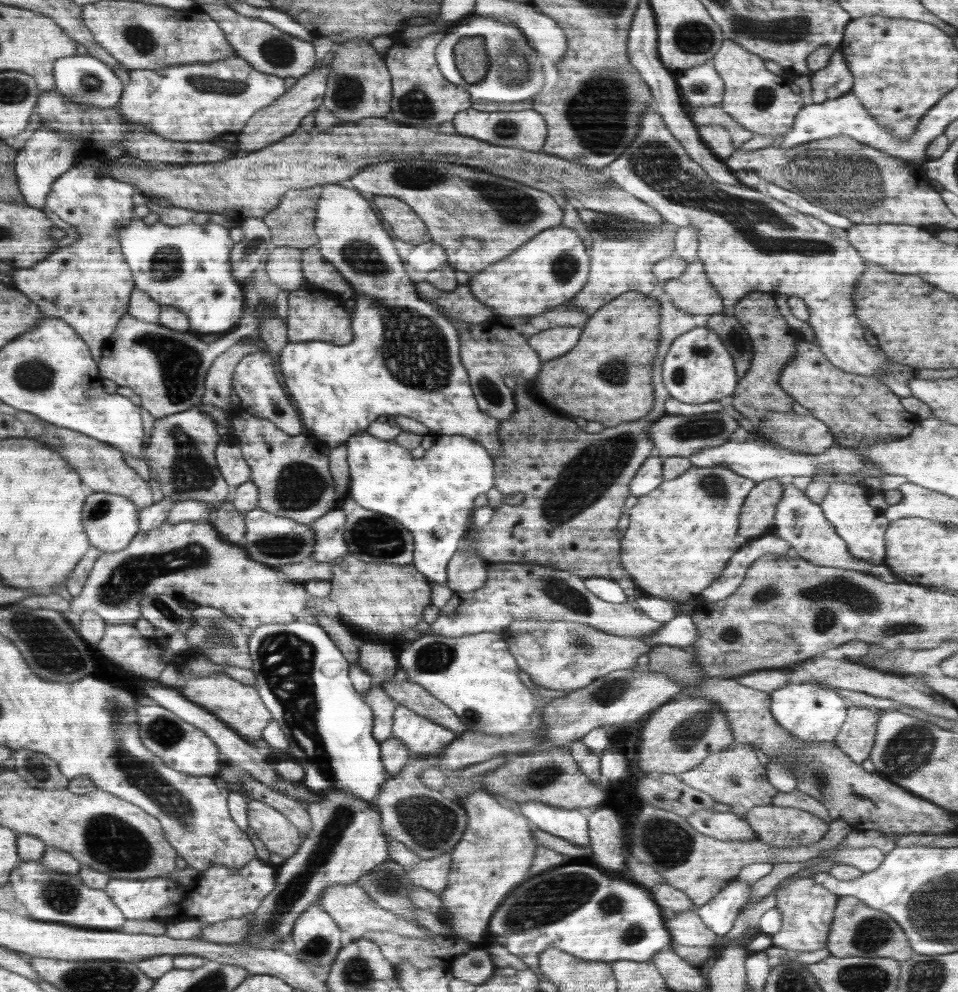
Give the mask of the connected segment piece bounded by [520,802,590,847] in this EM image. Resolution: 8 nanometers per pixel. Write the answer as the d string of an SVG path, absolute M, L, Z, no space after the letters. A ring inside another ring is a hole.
M524 802L520 804L520 812L533 826L544 832L563 838L573 845L589 846L586 811L560 810L560 808L548 808L540 802Z

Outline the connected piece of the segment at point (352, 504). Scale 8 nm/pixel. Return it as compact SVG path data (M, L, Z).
M349 495L340 502L340 505L346 513L344 540L350 555L355 555L362 562L400 565L413 562L415 546L412 533L400 525L395 518L368 510L356 503Z

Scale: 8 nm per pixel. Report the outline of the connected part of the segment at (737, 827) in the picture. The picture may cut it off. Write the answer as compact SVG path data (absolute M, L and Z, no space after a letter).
M698 811L686 820L698 832L716 840L760 840L748 821L732 811Z

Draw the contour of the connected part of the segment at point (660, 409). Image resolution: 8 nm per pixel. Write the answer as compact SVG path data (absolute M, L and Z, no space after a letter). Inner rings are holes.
M673 304L660 306L660 336L657 346L657 357L653 362L652 390L654 390L655 403L652 410L642 418L632 422L620 423L612 428L605 428L597 433L584 432L576 421L570 416L558 413L550 406L531 397L525 385L528 380L521 376L514 376L516 380L515 410L509 419L499 423L499 439L501 440L501 453L493 458L495 479L493 486L505 497L522 492L524 499L521 505L502 503L493 509L490 522L484 527L472 526L465 535L466 544L473 553L483 558L488 564L509 563L539 563L548 564L560 570L569 570L579 577L604 577L616 581L626 593L628 602L635 606L635 600L643 595L632 580L629 572L621 563L621 538L618 534L618 522L625 512L626 498L630 496L629 484L636 471L644 461L654 454L653 442L647 435L647 428L665 411L665 402L670 398L666 386L661 380L661 364L673 340L685 332L697 327L706 327L710 315L694 316L678 310Z

